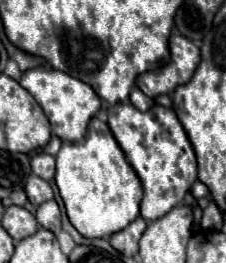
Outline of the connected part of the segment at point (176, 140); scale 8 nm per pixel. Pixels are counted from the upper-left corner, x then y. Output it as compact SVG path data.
M119 102L109 106L107 122L129 164L135 168L137 176L143 182L145 194L141 200L141 216L151 222L155 220L155 216L169 212L175 204L181 204L185 194L197 180L197 160L191 142L187 140L187 134L183 132L183 126L175 116L175 110L153 106L147 112L141 112L131 102Z

